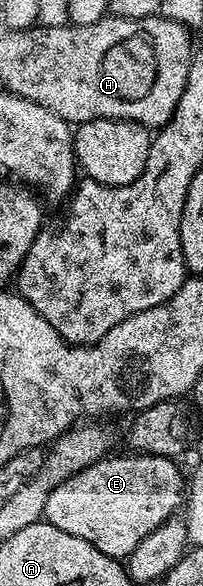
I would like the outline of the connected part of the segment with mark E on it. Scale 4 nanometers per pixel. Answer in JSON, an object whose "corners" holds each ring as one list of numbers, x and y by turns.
{"corners":[[111,454,109,457,88,465,80,473,76,473,64,485,56,485,48,497,48,505,44,505,45,522,56,525,56,529,64,529,64,533,72,533,72,537,80,537,88,541,88,545,96,545,100,553,122,561,148,537,164,521,175,514,184,503,184,471,177,467,173,458,165,455,126,455]]}

